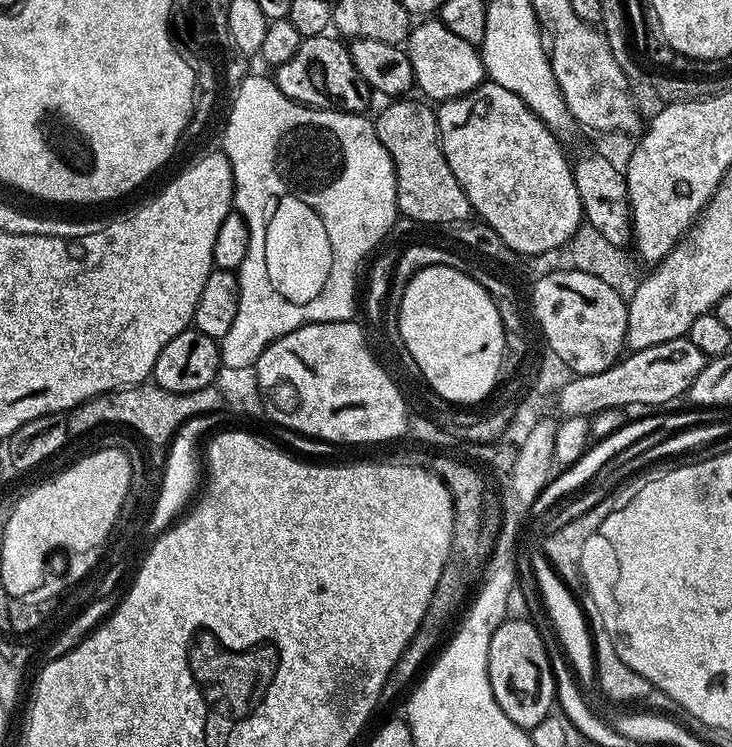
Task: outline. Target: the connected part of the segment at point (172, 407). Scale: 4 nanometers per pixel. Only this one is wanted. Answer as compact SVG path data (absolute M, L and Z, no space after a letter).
M154 382L134 384L131 388L118 388L114 392L104 392L101 396L90 398L77 408L71 409L67 413L68 435L76 438L83 432L98 427L99 424L106 424L102 426L123 426L135 433L137 437L145 436L150 443L164 446L171 441L176 431L188 419L204 413L215 413L221 404L221 395L215 386L203 388L197 392L171 392L162 390Z

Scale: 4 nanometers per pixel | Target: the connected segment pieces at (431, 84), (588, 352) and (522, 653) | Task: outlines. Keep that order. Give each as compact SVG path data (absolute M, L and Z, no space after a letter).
M438 18L421 20L424 20L421 24L411 25L406 41L410 66L414 66L415 87L418 92L420 88L421 97L429 101L436 100L435 102L453 100L485 83L484 57L477 45L465 42L458 38L458 34L446 30L446 26Z
M578 271L550 272L536 281L532 288L532 312L544 331L543 343L558 354L569 373L598 374L621 359L626 348L628 305L618 292L601 279Z
M505 618L490 638L490 690L494 690L494 698L510 722L519 728L531 730L553 711L556 704L556 680L552 676L544 639L538 634L536 625L528 618L512 619Z

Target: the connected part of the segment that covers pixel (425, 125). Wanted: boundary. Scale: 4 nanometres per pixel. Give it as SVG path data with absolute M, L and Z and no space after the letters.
M396 98L380 112L380 117L375 117L374 123L378 142L386 146L392 159L394 174L396 175L396 206L401 217L414 220L418 224L438 226L452 226L457 222L464 222L473 215L472 203L466 198L458 178L450 170L440 145L440 135L436 125L435 111L423 99L408 100L412 98Z

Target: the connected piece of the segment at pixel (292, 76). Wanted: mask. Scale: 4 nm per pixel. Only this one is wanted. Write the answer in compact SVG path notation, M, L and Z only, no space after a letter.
M330 34L307 36L289 62L275 67L272 79L282 94L308 107L331 108L333 111L363 113L372 91L354 68L347 45Z

